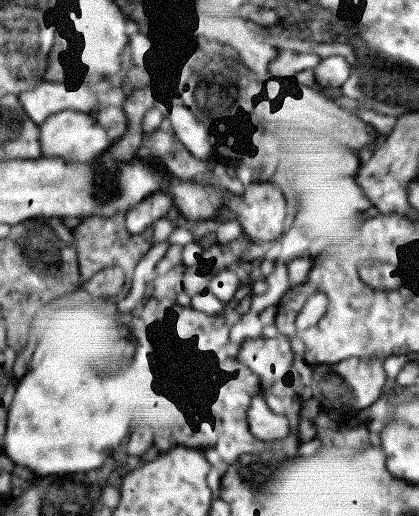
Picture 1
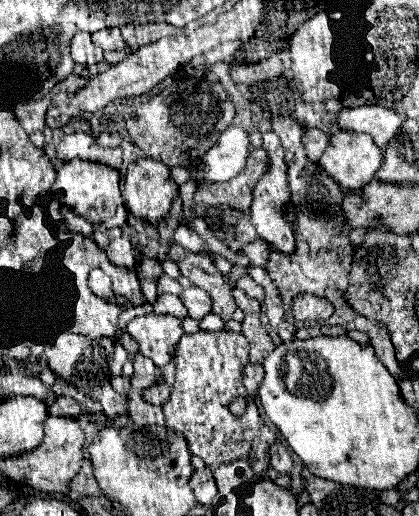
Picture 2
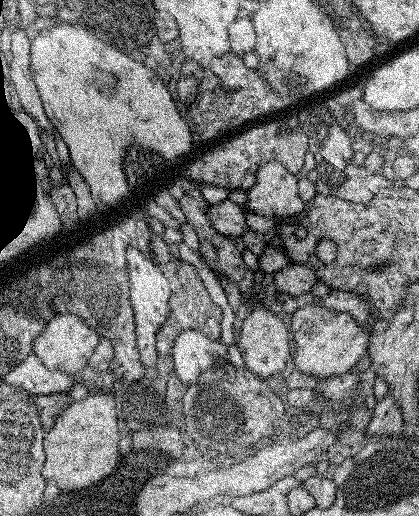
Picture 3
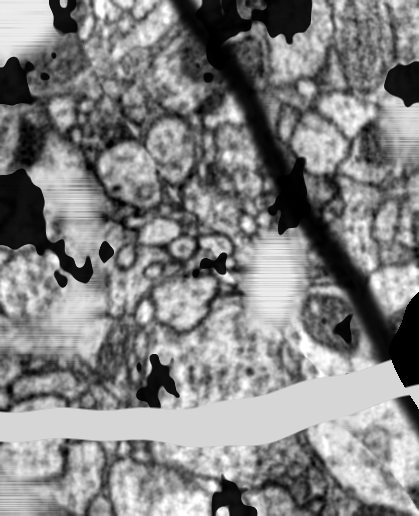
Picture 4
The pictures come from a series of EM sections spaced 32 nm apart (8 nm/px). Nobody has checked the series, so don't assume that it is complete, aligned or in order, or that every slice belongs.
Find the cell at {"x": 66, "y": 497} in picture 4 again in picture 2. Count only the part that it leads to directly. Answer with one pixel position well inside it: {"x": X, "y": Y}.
{"x": 59, "y": 458}

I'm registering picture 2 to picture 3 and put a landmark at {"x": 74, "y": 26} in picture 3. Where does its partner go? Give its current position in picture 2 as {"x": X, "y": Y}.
{"x": 383, "y": 491}

